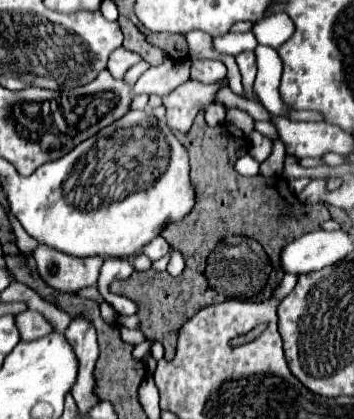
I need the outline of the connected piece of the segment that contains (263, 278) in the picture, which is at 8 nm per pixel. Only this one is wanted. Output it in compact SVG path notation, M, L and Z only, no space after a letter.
M198 112L194 126L188 134L182 134L180 140L190 154L190 180L196 192L196 204L184 220L168 224L160 236L164 236L172 248L184 252L186 268L178 278L164 276L162 282L158 278L156 286L148 282L146 272L134 272L122 282L122 294L138 306L140 330L148 340L162 342L166 360L174 356L178 328L200 308L228 298L260 302L272 296L284 276L278 262L280 250L298 236L316 230L318 220L330 218L322 204L302 204L294 194L288 194L288 190L284 190L282 196L282 192L260 174L252 178L240 176L234 170L234 160L248 152L246 140L232 136L228 128L210 128L204 122L204 112Z

